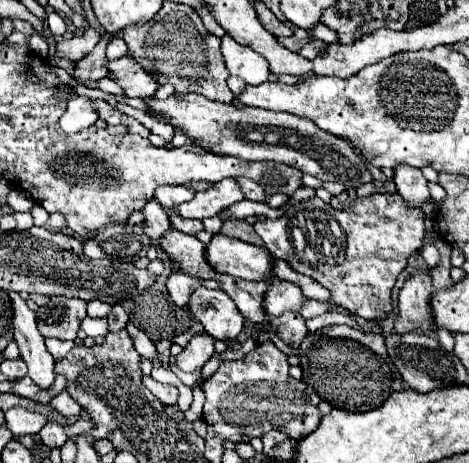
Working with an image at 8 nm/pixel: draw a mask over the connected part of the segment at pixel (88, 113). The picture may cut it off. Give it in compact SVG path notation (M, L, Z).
M73 97L61 119L61 129L65 133L77 133L85 127L91 127L97 121L97 117L99 113L89 97Z

